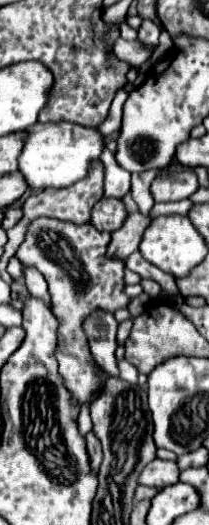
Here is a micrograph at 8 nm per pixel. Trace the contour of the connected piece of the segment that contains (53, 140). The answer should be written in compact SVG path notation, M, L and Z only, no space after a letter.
M35 123L27 129L29 139L19 159L19 171L25 175L29 187L69 187L83 179L93 161L99 161L105 149L105 137L95 127L83 127L77 123Z

